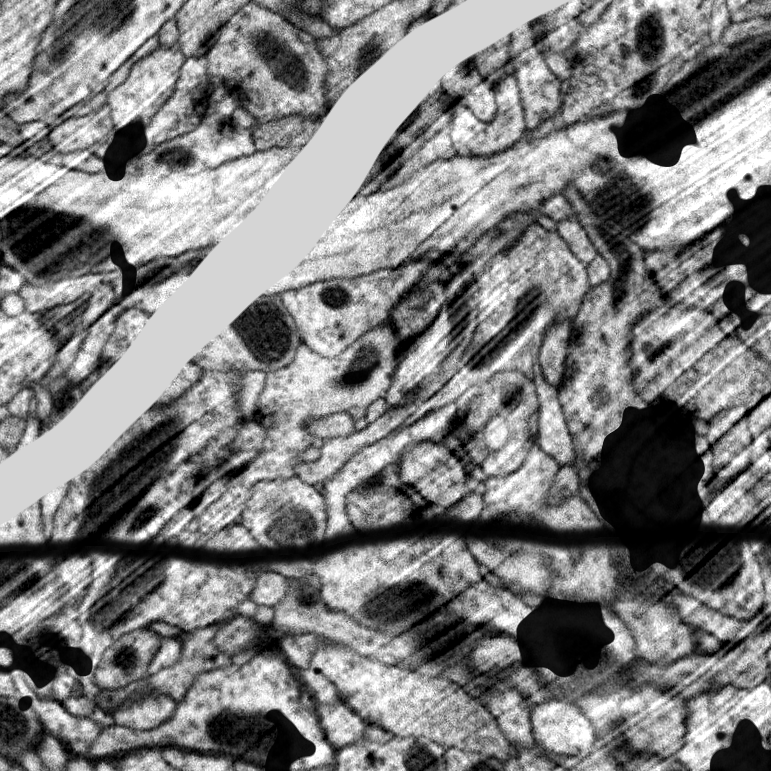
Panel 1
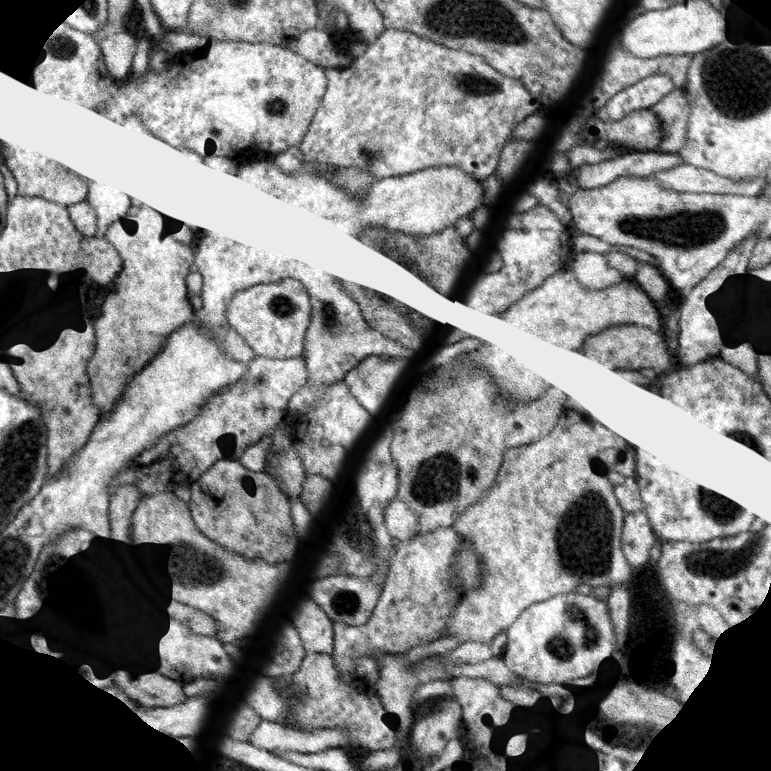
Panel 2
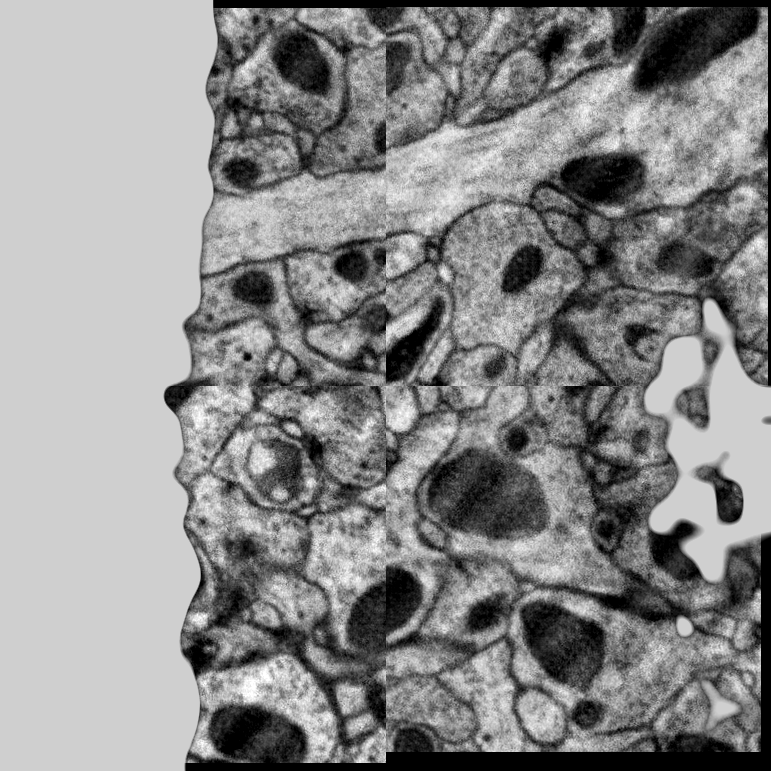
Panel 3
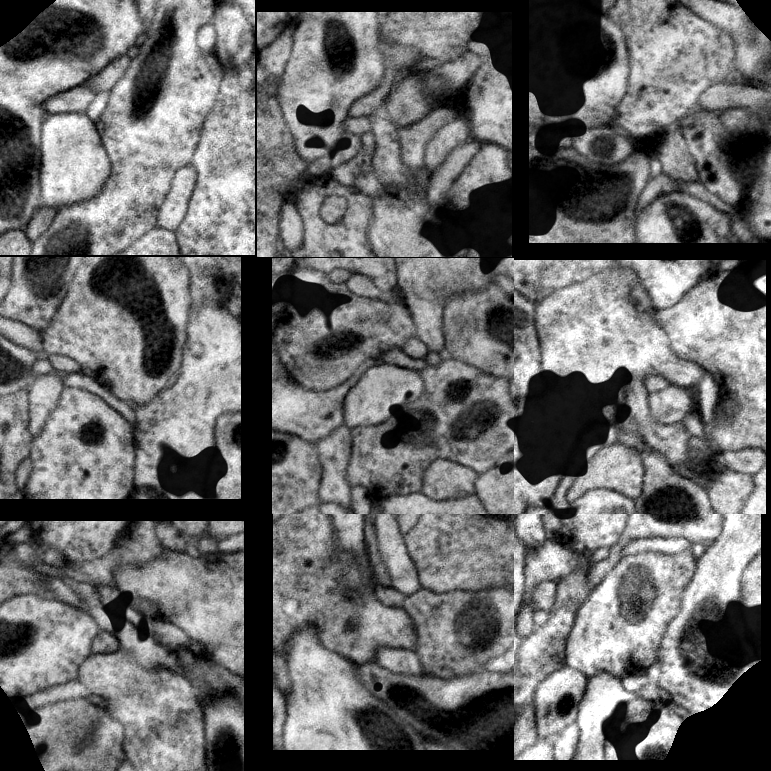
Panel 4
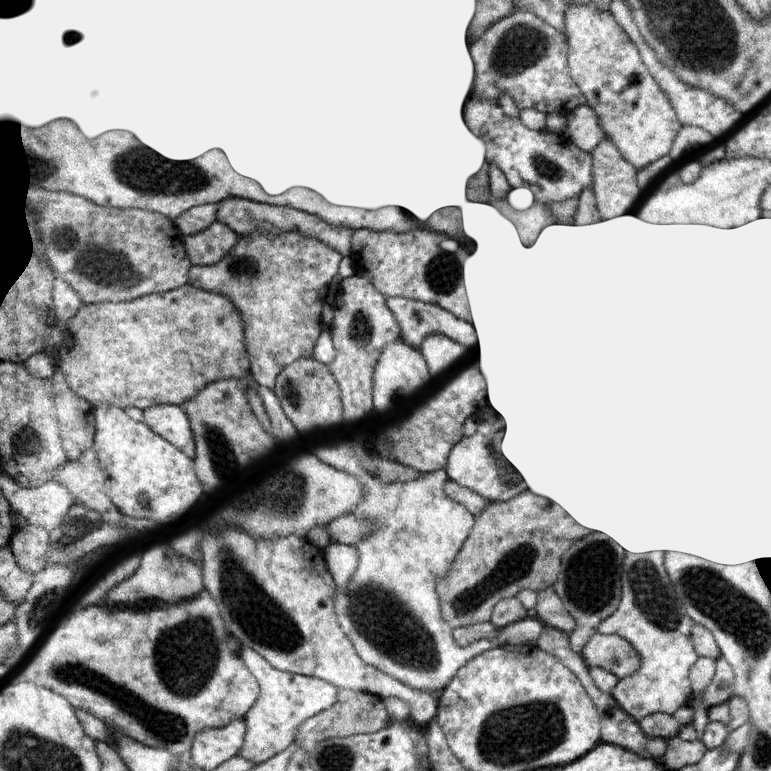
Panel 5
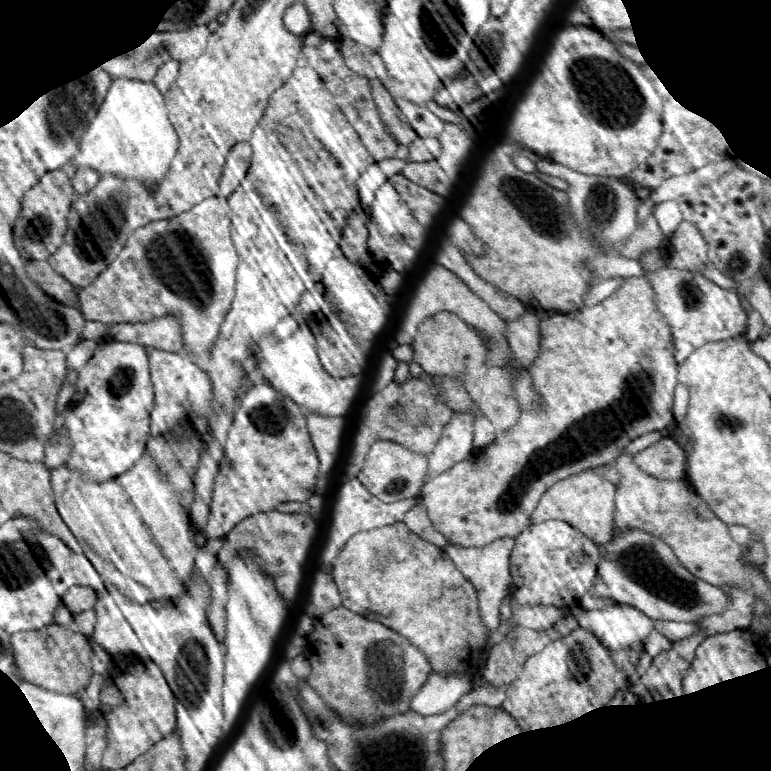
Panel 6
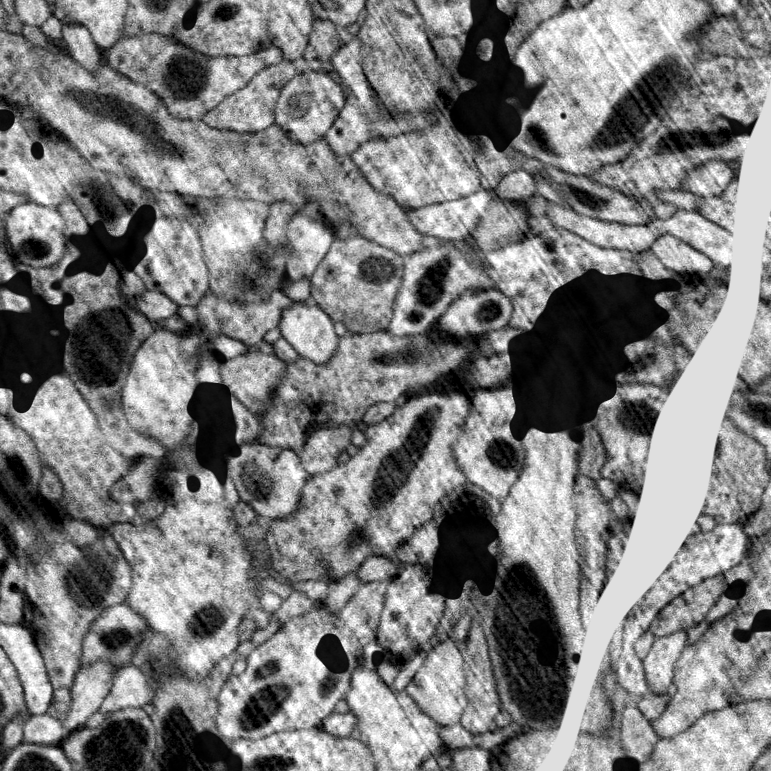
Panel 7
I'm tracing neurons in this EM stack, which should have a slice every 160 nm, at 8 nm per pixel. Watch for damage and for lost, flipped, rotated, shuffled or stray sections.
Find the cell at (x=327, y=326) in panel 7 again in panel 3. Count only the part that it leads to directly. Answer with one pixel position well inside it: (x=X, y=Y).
(x=389, y=359)

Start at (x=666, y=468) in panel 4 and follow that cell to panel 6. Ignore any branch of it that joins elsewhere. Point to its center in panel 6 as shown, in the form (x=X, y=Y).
(x=640, y=569)

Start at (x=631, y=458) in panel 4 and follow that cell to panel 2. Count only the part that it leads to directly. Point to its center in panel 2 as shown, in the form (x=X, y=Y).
(x=315, y=625)

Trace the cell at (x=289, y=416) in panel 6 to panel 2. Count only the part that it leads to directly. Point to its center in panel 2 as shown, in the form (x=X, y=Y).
(x=273, y=316)

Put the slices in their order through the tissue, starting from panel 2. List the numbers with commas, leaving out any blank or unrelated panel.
2, 4, 6, 5, 3, 1, 7

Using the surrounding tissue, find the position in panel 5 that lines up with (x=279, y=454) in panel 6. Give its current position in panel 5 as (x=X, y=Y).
(x=402, y=260)

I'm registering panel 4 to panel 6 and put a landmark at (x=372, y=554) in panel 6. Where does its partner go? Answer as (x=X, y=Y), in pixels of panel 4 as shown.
(x=446, y=538)

